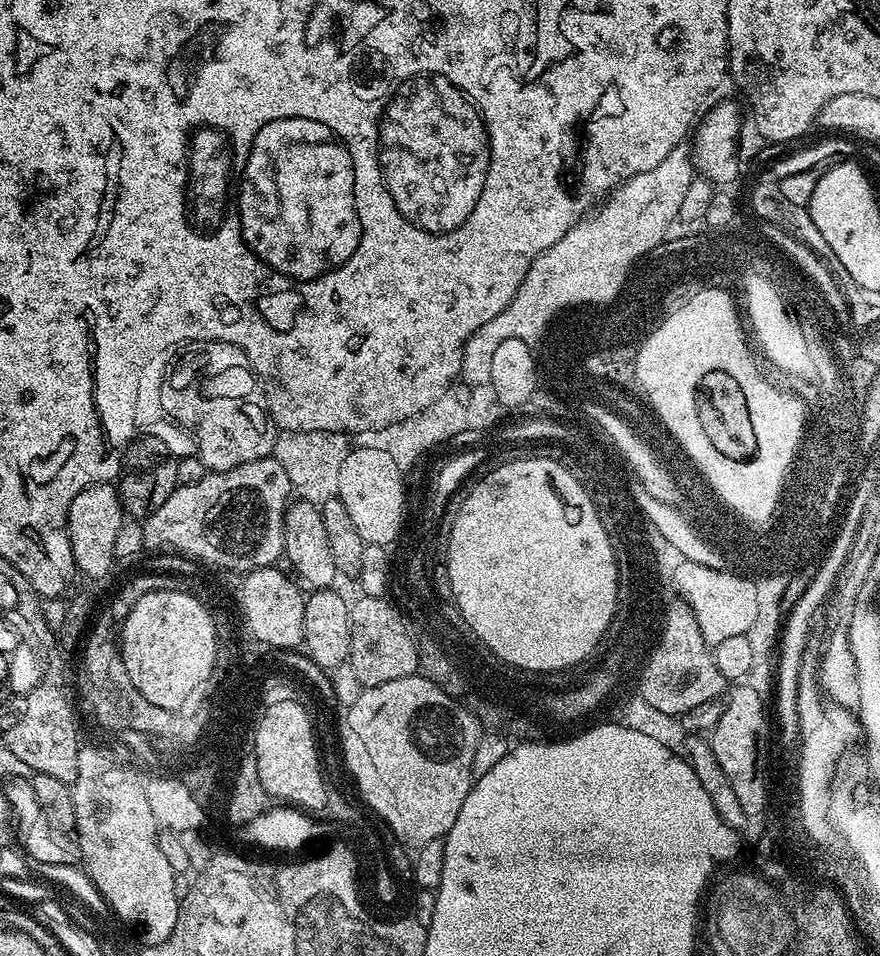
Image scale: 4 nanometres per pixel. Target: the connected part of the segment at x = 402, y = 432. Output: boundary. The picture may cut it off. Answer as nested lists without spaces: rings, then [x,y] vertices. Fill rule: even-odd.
[[[454,392],[444,393],[438,401],[432,402],[426,409],[402,422],[392,423],[388,427],[379,428],[376,431],[365,433],[365,445],[374,450],[383,450],[397,463],[403,472],[410,472],[434,446],[438,446],[448,440],[453,441],[457,436],[466,431],[478,429],[478,416],[474,414],[474,406],[471,398],[462,401],[454,395]]]

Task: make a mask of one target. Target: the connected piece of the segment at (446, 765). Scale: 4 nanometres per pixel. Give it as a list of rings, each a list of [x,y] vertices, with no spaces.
[[[417,674],[382,686],[364,688],[358,702],[347,708],[343,715],[342,722],[347,731],[342,741],[348,761],[351,761],[352,769],[367,793],[372,812],[379,818],[381,816],[388,823],[389,830],[402,843],[409,844],[409,849],[443,840],[454,826],[454,818],[458,818],[458,810],[462,810],[462,802],[466,802],[466,794],[474,783],[472,763],[482,725],[472,708],[445,692],[434,681]]]

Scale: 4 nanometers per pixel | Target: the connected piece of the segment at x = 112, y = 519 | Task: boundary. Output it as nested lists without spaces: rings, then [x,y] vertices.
[[[115,483],[95,484],[84,488],[74,502],[70,502],[68,511],[68,537],[74,554],[77,573],[82,577],[100,580],[116,560],[114,554],[114,537],[124,525],[126,513],[120,501],[120,489]]]

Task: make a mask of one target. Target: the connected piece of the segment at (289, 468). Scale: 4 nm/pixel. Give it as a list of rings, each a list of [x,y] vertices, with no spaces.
[[[287,432],[277,439],[273,455],[286,472],[295,493],[301,499],[319,506],[336,496],[342,462],[350,451],[347,440],[347,435],[340,432]]]

